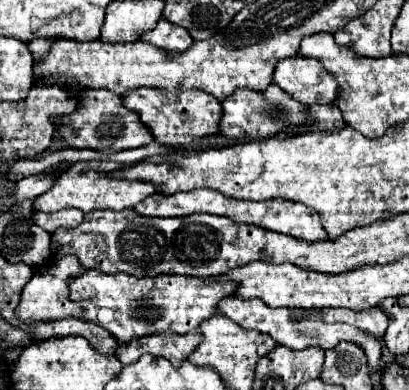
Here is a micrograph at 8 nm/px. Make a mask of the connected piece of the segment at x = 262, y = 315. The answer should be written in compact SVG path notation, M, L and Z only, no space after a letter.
M227 296L227 298L223 298L217 304L217 314L227 316L235 324L239 324L241 328L259 330L263 334L269 334L279 344L289 346L293 350L305 350L309 346L319 346L323 350L329 350L329 348L335 348L341 340L347 340L347 342L359 344L365 350L365 354L369 358L369 368L373 372L379 372L383 368L383 352L381 352L381 340L379 338L373 338L369 334L363 334L361 330L357 330L357 328L353 328L349 324L325 324L315 314L315 310L309 310L309 316L305 320L301 320L301 322L291 320L291 312L293 310L289 310L289 308L267 308L261 300L239 300L235 296Z

